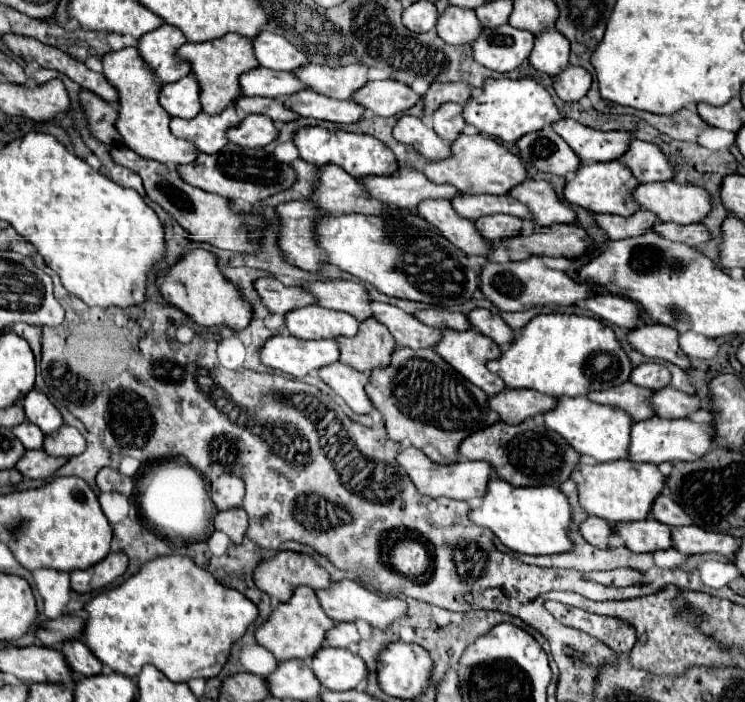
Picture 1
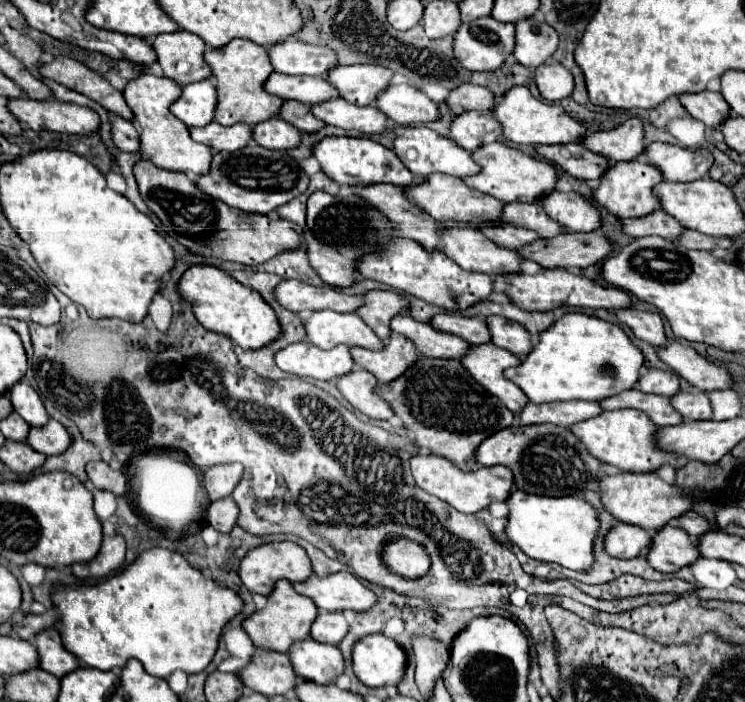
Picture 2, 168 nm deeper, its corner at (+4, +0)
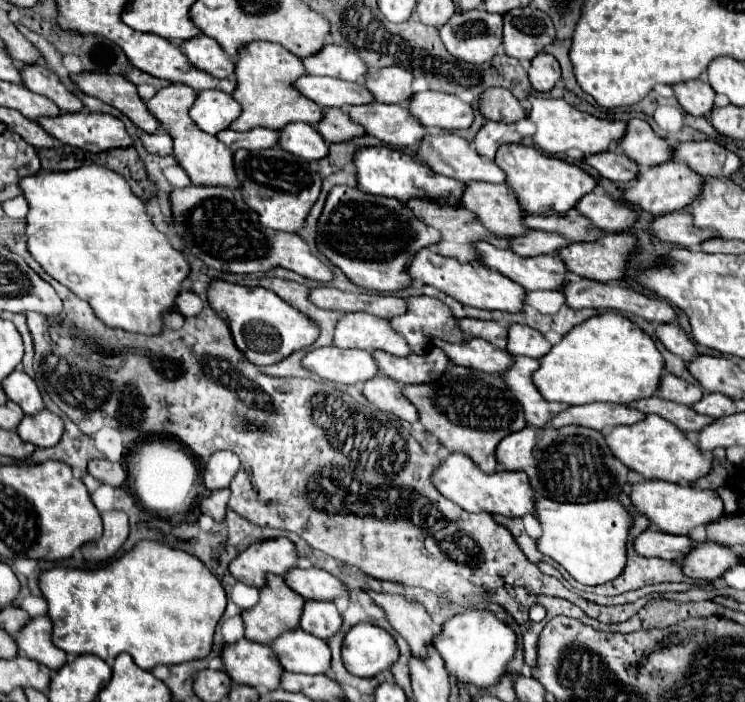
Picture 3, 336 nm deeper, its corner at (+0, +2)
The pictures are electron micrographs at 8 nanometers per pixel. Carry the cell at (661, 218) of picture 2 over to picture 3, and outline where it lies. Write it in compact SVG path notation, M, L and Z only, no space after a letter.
M674 211L674 213L666 213L662 217L656 217L652 221L652 231L662 241L676 243L676 245L682 245L682 247L700 245L700 243L704 243L712 237L718 237L710 229L704 231L704 229L694 227L692 215L688 211Z

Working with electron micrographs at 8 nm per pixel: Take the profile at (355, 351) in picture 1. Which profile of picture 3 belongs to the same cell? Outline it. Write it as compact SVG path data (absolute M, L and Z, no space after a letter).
M432 347L424 355L412 353L408 357L396 357L386 351L374 351L372 355L380 371L400 385L432 383L432 379L440 379L450 365L448 355L440 347Z

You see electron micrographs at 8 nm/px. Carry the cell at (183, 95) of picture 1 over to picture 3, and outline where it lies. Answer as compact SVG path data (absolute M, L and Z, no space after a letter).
M214 89L200 91L196 103L190 109L190 117L194 119L194 123L210 135L228 129L230 123L238 119L238 115L240 115L240 103L236 103L232 95Z

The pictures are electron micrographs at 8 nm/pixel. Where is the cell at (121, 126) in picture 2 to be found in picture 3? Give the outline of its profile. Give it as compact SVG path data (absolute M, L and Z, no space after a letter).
M142 133L140 139L142 139L142 143L146 145L146 149L150 153L156 153L156 155L172 155L172 137L170 135L166 135L166 133L154 133L154 135Z

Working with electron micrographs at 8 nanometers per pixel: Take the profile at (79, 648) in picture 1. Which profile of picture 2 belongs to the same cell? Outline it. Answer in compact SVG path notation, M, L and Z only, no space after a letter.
M46 629L36 637L36 649L40 653L40 667L58 679L78 669L78 659L64 649L58 629Z

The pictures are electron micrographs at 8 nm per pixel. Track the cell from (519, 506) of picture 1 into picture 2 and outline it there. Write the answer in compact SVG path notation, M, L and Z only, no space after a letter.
M514 489L508 499L508 525L506 537L518 545L528 557L558 563L568 569L586 571L592 565L592 541L598 531L598 517L592 505L576 495L564 497L544 497L530 495Z

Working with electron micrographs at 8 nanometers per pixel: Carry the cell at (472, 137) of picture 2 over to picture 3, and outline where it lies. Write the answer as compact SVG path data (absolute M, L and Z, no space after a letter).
M488 121L474 139L474 149L488 161L494 161L494 155L500 145L504 143L522 143L522 135L516 131L514 125Z

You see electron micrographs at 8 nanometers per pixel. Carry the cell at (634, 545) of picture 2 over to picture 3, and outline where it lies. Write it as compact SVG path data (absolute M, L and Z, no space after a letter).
M658 529L644 531L634 547L644 557L662 557L666 561L680 561L686 557L688 549L692 549L692 537L690 535L672 535L662 533Z

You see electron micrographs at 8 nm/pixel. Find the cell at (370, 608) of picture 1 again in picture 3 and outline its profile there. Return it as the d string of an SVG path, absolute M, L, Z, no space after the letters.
M294 567L284 575L284 581L292 591L302 595L304 599L316 599L316 601L332 601L334 597L346 591L344 583L338 577L318 567L308 569Z

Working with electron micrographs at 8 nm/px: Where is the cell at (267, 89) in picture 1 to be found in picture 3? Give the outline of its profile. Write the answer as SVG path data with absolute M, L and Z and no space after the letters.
M300 77L296 89L322 107L348 107L374 103L372 93L362 83L348 83L332 77Z

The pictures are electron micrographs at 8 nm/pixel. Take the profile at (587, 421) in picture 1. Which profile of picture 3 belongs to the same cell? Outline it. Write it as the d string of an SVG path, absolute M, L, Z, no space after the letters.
M646 415L644 421L636 425L620 425L614 427L606 435L606 443L610 451L632 471L642 473L646 479L660 479L668 483L688 481L690 485L712 471L712 459L708 459L688 437L684 431L662 419L660 415Z

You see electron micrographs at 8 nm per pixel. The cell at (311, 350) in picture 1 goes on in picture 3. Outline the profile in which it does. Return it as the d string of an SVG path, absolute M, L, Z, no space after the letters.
M322 347L306 353L302 359L302 365L320 375L322 379L334 381L334 383L366 383L368 379L374 379L380 369L368 351L360 349L338 349L338 347Z

